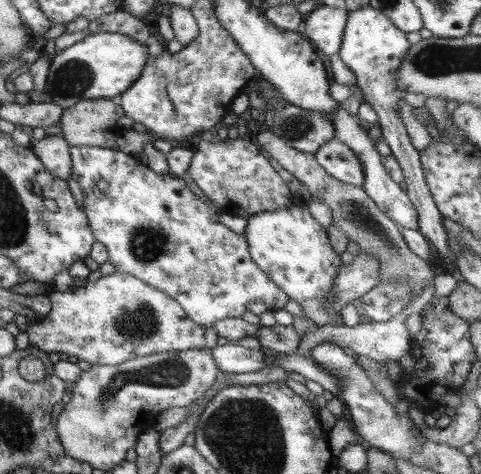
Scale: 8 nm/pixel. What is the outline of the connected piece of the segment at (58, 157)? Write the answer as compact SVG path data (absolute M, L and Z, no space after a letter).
M45 135L40 141L31 140L31 148L45 165L45 168L58 179L68 182L72 176L72 158L68 142L60 135Z

